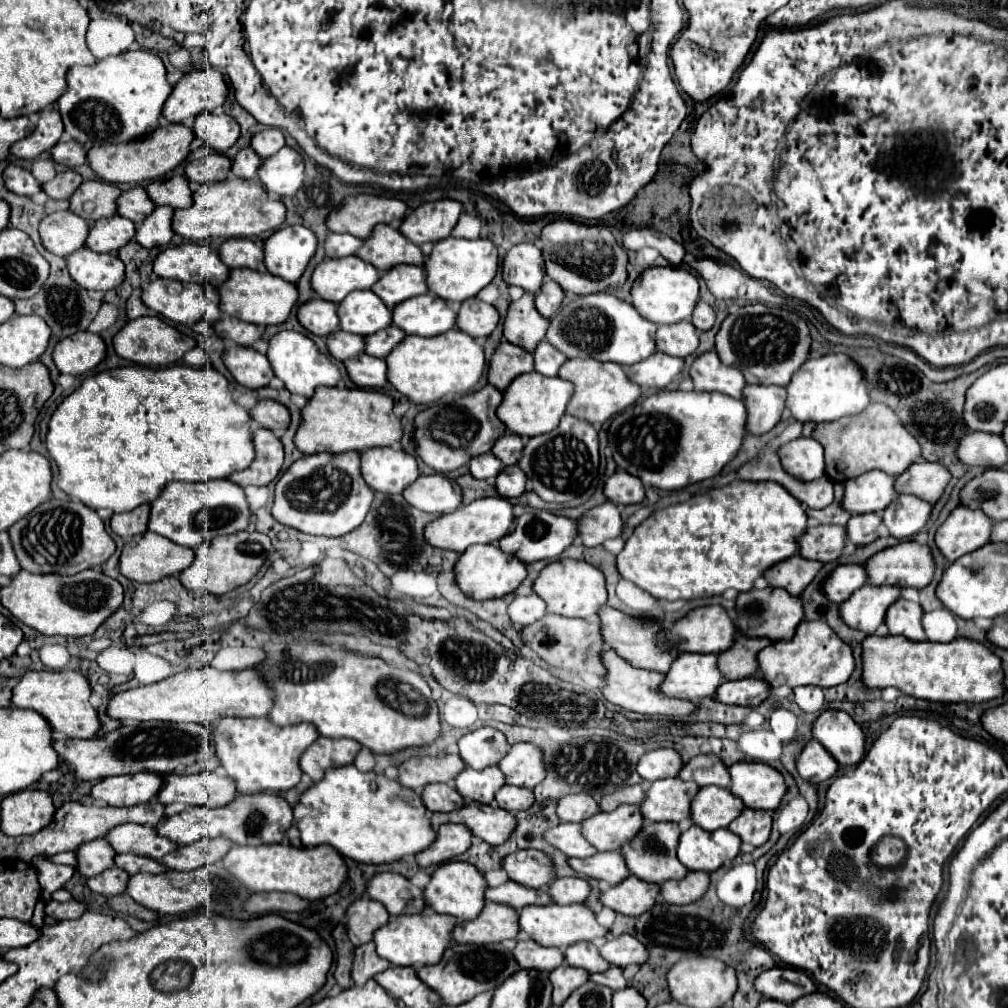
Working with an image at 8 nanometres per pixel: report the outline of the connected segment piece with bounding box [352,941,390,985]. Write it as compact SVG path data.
M364 943L356 947L356 957L354 957L354 967L352 967L352 979L356 985L364 985L370 977L374 977L380 971L386 971L390 963L382 957L376 955L374 943Z

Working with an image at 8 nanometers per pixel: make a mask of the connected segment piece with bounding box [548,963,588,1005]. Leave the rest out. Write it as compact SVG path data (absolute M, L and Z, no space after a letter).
M562 963L558 969L550 971L548 975L554 985L554 995L552 995L554 1005L562 1005L562 1001L566 999L566 995L570 995L570 991L578 989L582 983L588 981L586 971L582 971L578 967L570 967L566 963Z

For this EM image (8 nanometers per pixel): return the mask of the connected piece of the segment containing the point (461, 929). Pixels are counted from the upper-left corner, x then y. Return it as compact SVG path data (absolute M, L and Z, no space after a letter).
M484 903L476 919L456 923L452 939L456 943L488 945L500 943L504 939L514 939L516 933L518 933L516 909L500 903Z

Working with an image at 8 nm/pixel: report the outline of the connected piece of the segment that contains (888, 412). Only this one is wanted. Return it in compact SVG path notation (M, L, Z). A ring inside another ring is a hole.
M872 403L854 417L842 417L830 423L804 423L804 437L816 439L826 453L826 477L834 483L854 479L866 471L880 469L892 477L902 475L916 459L922 457L922 447L906 431L898 415L882 403Z

